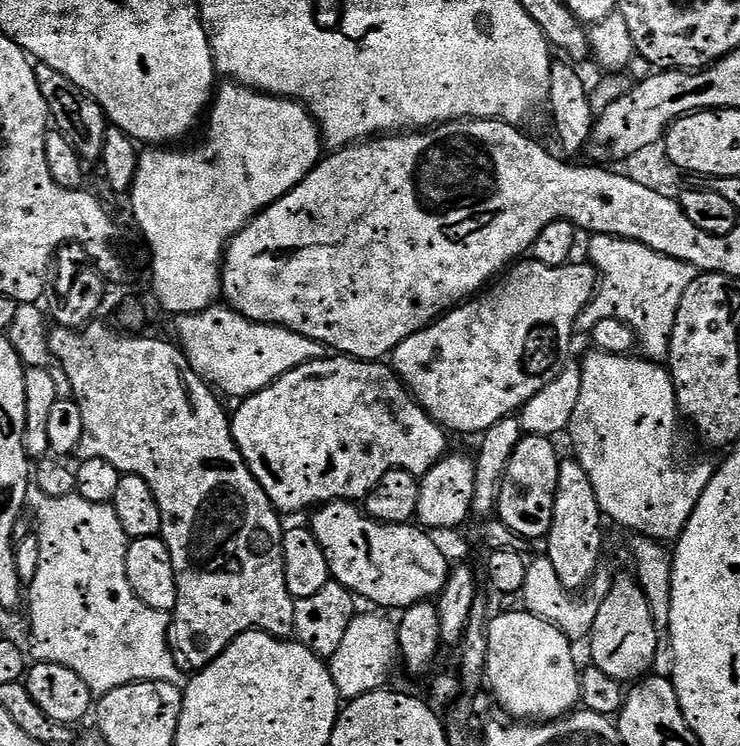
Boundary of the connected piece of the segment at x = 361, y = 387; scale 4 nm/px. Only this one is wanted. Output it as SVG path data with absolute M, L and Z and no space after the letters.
M339 354L331 358L311 360L290 370L262 391L243 397L240 409L230 416L238 450L281 514L337 502L363 501L390 470L401 468L423 478L449 451L449 433L416 401L408 385L387 363L354 360Z

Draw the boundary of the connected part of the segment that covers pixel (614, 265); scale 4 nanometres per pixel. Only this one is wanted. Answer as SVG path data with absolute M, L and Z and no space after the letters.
M593 235L589 261L599 272L600 282L596 297L584 307L580 320L595 322L602 318L618 318L636 331L639 351L647 359L663 361L672 342L672 328L676 325L686 286L690 286L698 275L696 269L686 262L650 250L650 246L633 240L619 240L617 236Z

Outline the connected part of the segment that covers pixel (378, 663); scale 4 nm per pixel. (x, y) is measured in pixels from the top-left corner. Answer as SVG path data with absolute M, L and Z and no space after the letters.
M358 614L350 622L350 630L346 630L346 638L342 638L342 646L330 657L330 667L334 684L338 686L341 697L345 701L357 700L371 692L381 691L392 672L392 667L398 664L400 656L400 637L395 623L387 620L387 615L364 616Z

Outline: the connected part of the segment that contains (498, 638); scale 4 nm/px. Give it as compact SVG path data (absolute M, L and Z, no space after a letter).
M504 612L487 623L488 630L488 671L487 683L492 684L491 695L509 712L516 722L547 722L567 716L581 703L580 678L581 665L576 665L576 656L572 653L573 641L569 640L558 626L538 618L533 612Z

